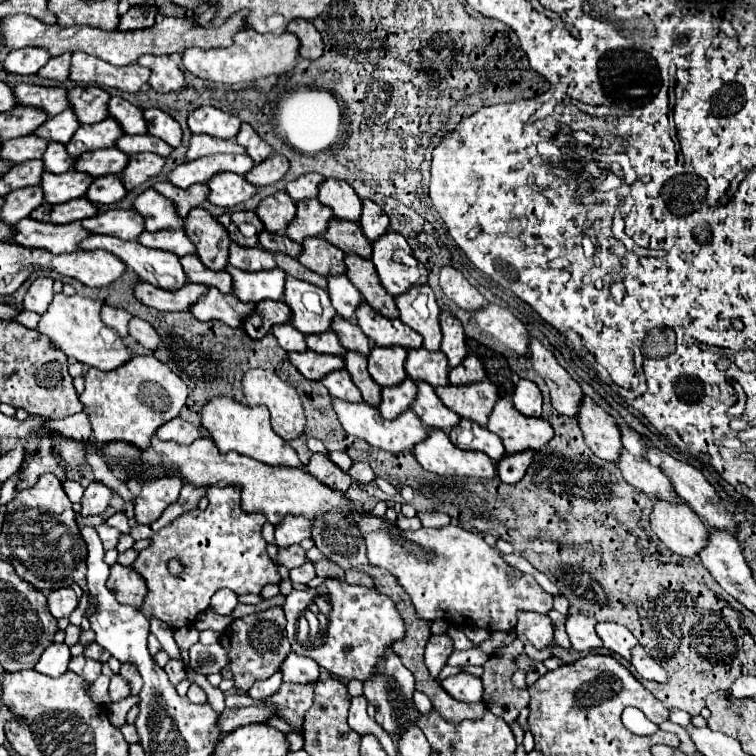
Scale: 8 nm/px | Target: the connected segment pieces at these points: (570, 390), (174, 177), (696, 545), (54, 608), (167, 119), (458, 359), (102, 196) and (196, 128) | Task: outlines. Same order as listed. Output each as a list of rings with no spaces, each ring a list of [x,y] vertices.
[[[530,338],[530,362],[532,368],[542,376],[542,380],[550,388],[552,406],[556,408],[556,412],[566,416],[576,416],[578,404],[582,400],[582,388],[558,364],[554,354],[540,344],[538,338]]]
[[[218,154],[218,156],[204,156],[194,162],[186,162],[178,166],[168,180],[178,188],[188,188],[196,182],[208,182],[220,172],[234,172],[234,174],[248,174],[254,168],[250,156],[232,156],[232,154]]]
[[[654,498],[650,526],[672,552],[690,558],[704,548],[708,538],[708,528],[702,524],[698,514],[694,514],[692,508],[684,504],[684,500],[676,504]]]
[[[58,588],[48,594],[48,608],[50,614],[56,618],[70,616],[76,606],[78,606],[78,596],[72,588]]]
[[[152,108],[152,110],[144,110],[144,116],[148,122],[148,134],[162,138],[172,148],[178,148],[182,144],[182,128],[170,114]]]
[[[450,312],[440,314],[440,326],[442,326],[442,334],[444,334],[440,350],[446,354],[450,368],[456,368],[458,364],[462,364],[462,360],[468,354],[464,328],[462,328],[460,320],[456,316],[452,316]]]
[[[100,176],[90,186],[90,192],[86,192],[88,200],[94,200],[94,204],[112,204],[126,196],[126,188],[122,186],[122,180],[118,176]]]
[[[200,106],[188,116],[188,128],[192,134],[208,134],[214,138],[234,138],[240,130],[240,118],[222,112],[214,106]]]

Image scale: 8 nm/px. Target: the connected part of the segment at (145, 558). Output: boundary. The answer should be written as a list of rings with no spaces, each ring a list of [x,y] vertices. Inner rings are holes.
[[[208,488],[208,508],[206,510],[192,510],[176,518],[172,524],[164,526],[160,532],[156,532],[150,538],[150,546],[144,548],[132,568],[146,580],[148,594],[142,604],[142,614],[150,618],[158,618],[166,622],[170,628],[178,630],[184,626],[194,624],[198,614],[208,610],[210,598],[220,588],[230,588],[236,594],[260,594],[260,590],[270,582],[280,582],[280,574],[270,560],[266,552],[266,540],[262,538],[262,526],[266,522],[266,516],[262,514],[246,514],[240,508],[240,492],[238,488]],[[178,558],[184,566],[184,570],[174,576],[168,572],[168,560]]]

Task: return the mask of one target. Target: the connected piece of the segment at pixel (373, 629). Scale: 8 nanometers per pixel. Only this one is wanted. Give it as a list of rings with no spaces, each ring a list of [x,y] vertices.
[[[326,580],[310,590],[292,590],[286,596],[284,612],[292,652],[316,660],[322,668],[346,680],[368,680],[376,662],[384,656],[384,648],[404,636],[404,622],[390,598],[342,580]]]

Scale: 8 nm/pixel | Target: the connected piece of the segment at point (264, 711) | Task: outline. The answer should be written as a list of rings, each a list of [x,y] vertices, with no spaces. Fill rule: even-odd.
[[[258,706],[226,708],[218,718],[218,728],[222,734],[230,734],[238,726],[254,724],[254,722],[266,722],[272,716],[274,716],[274,712],[270,712],[270,708],[258,708]]]

